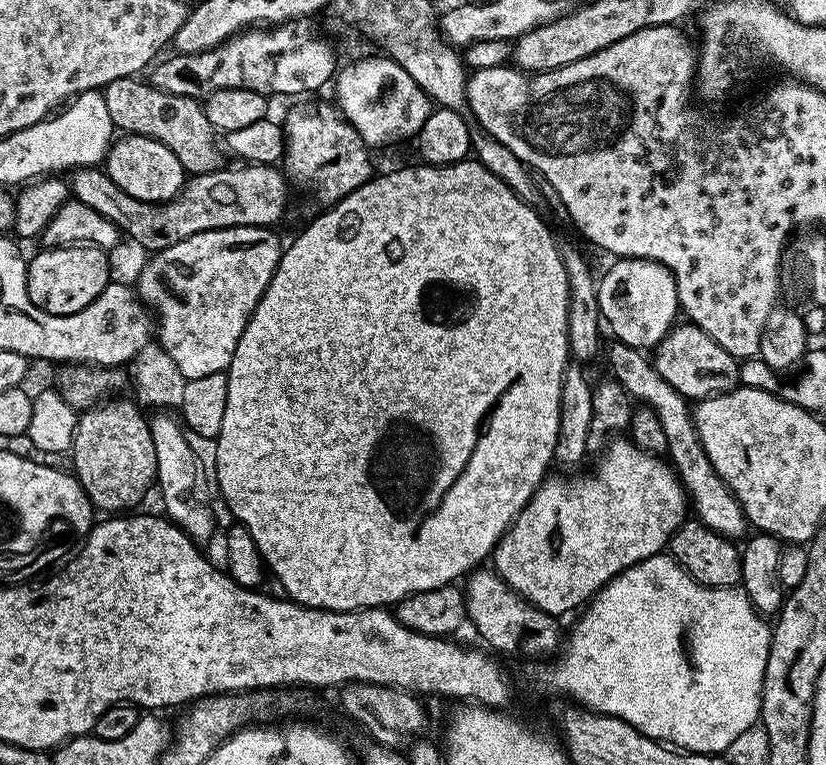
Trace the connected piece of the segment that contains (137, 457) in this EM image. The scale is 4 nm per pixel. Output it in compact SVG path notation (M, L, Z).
M120 398L105 399L79 413L76 434L70 449L73 464L71 467L74 469L76 479L83 486L84 493L87 494L93 509L100 511L101 508L104 514L116 514L121 510L131 509L128 507L138 503L147 494L148 487L156 484L158 453L154 446L149 417L147 415L144 417L130 401L116 399Z

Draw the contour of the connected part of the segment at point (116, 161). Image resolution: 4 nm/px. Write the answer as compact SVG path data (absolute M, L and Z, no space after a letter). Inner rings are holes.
M129 134L121 135L109 147L106 171L114 182L118 182L118 186L122 186L122 190L126 190L126 194L139 200L149 200L151 204L177 199L186 179L185 170L179 164L178 158L166 145L152 137Z

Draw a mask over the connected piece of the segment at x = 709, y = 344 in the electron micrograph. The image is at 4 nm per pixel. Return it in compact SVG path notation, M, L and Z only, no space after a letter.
M691 322L677 323L667 336L660 339L654 349L654 363L658 374L662 374L662 378L666 378L666 382L670 382L670 386L674 386L674 390L678 390L678 394L682 394L689 402L726 394L740 384L737 357L722 350L722 346L718 346L718 342L714 342L706 330Z

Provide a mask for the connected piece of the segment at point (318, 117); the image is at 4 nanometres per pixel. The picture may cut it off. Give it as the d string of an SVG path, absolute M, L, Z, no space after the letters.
M335 103L296 104L282 119L284 130L284 159L282 171L293 185L308 187L316 195L320 206L338 203L358 186L362 186L374 175L369 145L364 143L362 134Z

